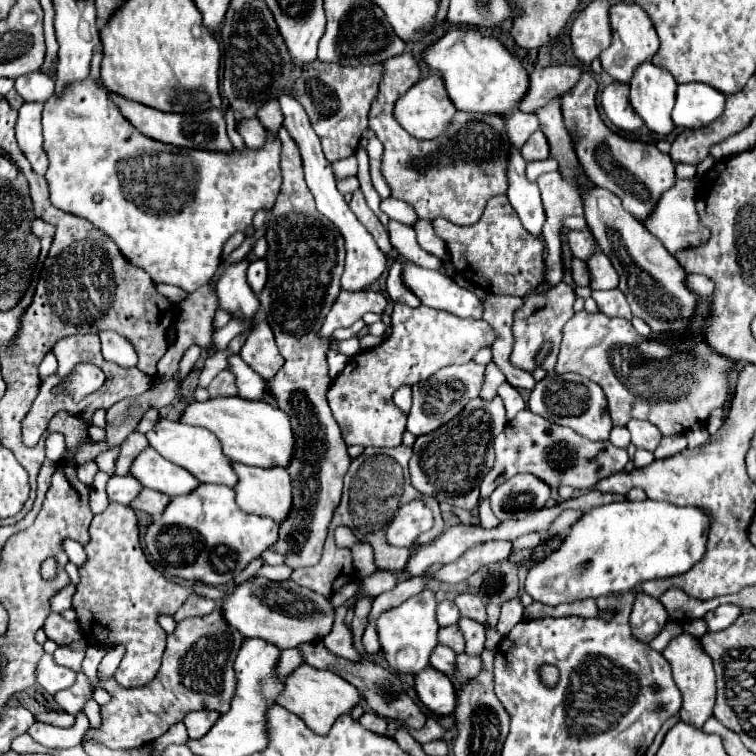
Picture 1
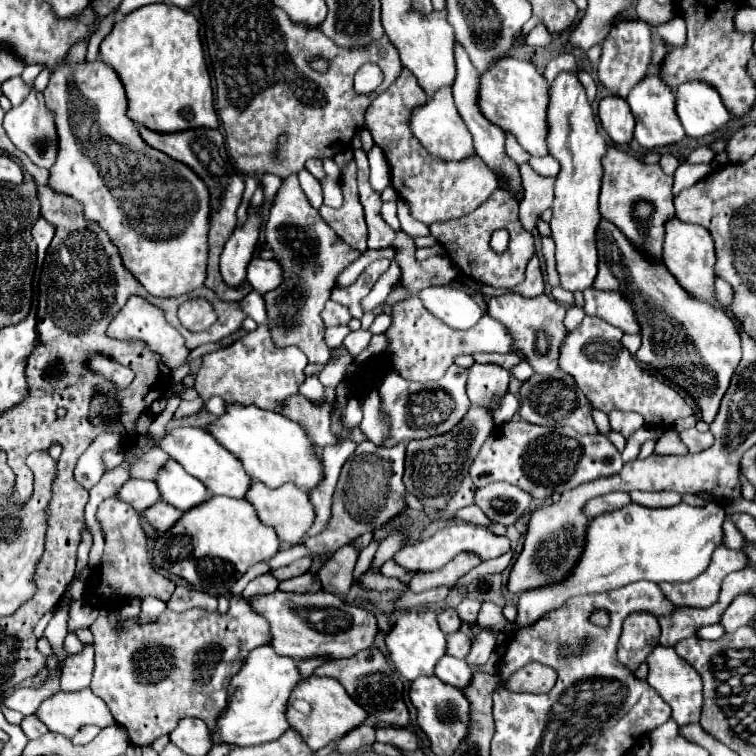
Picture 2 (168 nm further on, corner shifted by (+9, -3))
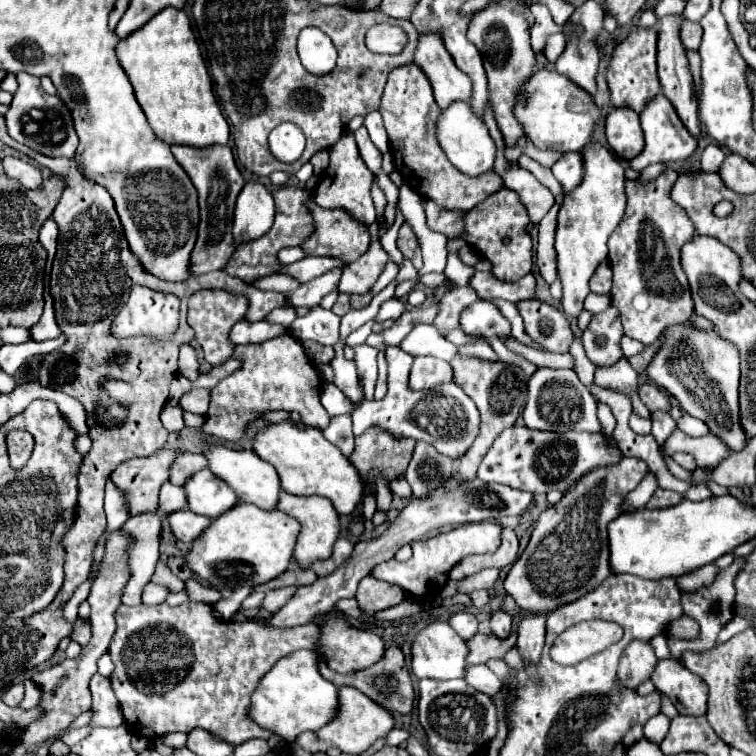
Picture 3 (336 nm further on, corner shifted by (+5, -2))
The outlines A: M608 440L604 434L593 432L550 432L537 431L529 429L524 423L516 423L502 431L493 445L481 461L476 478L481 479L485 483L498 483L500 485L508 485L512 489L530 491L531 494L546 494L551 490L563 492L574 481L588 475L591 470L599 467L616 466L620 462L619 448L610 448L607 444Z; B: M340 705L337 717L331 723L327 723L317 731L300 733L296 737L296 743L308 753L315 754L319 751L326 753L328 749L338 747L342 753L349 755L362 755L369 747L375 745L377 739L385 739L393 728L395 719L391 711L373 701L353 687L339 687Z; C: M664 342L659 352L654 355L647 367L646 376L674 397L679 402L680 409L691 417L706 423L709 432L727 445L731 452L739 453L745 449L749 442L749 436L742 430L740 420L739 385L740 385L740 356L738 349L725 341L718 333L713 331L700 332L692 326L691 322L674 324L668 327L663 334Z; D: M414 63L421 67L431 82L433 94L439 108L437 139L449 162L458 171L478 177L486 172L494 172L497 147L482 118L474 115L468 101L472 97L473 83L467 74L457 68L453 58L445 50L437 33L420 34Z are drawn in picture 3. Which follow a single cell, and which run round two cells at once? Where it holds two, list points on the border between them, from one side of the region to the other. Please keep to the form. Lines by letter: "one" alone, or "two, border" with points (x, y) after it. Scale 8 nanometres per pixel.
A: one
B: one
C: one
D: two, border (467, 102), (456, 101), (439, 111)

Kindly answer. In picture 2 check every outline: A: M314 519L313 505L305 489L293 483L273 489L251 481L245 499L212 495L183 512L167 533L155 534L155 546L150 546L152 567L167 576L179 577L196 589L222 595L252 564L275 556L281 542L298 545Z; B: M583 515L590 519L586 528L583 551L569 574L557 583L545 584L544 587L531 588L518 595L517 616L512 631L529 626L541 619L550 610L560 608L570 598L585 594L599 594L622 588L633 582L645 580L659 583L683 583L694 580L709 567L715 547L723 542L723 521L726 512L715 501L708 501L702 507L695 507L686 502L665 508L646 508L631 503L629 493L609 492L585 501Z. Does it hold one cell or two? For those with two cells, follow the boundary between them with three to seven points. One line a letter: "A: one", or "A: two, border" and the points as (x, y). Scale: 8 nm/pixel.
A: two, border (246, 498), (254, 508), (256, 516), (275, 532), (280, 542)
B: two, border (630, 503), (618, 509), (601, 512), (590, 519)

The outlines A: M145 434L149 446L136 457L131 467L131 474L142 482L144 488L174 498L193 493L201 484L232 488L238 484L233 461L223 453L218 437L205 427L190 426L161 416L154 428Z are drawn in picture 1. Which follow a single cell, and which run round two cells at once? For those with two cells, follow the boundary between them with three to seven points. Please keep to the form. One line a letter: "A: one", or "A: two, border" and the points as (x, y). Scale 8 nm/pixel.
A: two, border (149, 446), (166, 458), (183, 466), (201, 483)

